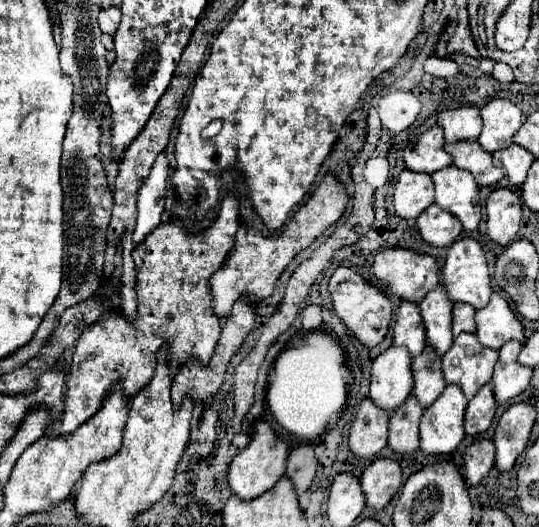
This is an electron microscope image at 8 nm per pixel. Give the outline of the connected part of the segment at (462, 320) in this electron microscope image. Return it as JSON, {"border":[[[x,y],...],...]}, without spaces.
{"border":[[[467,303],[453,305],[453,337],[459,333],[475,333],[475,309]]]}

